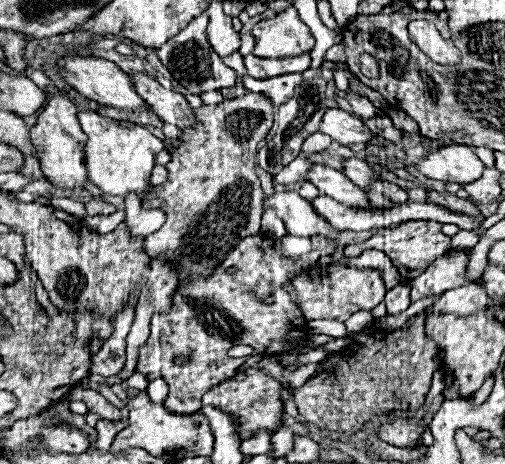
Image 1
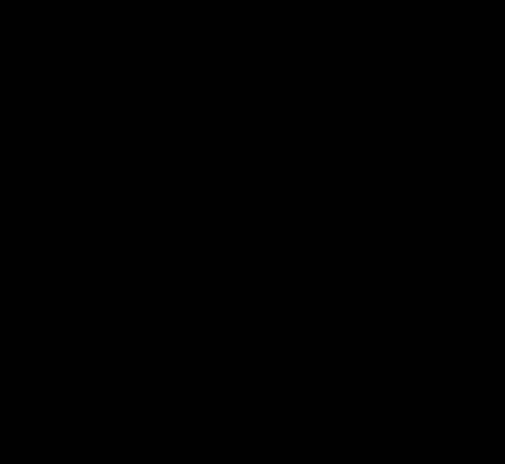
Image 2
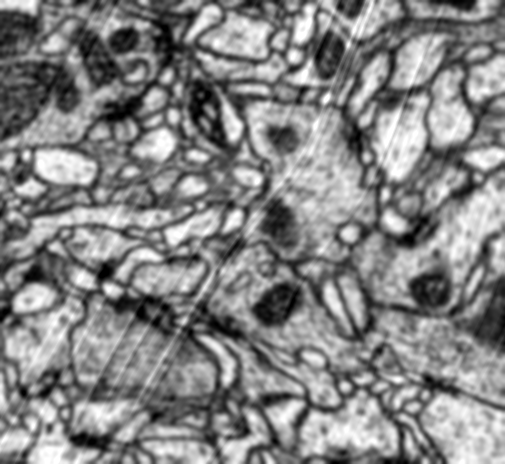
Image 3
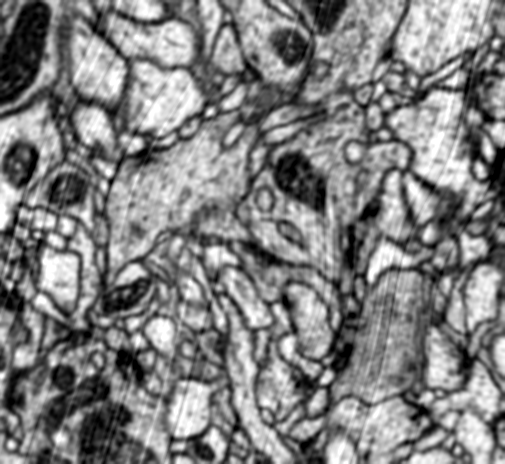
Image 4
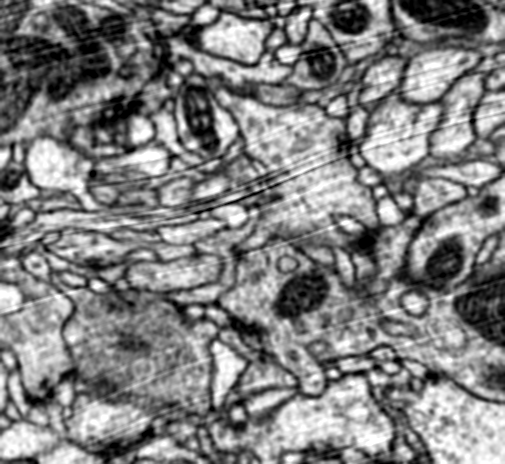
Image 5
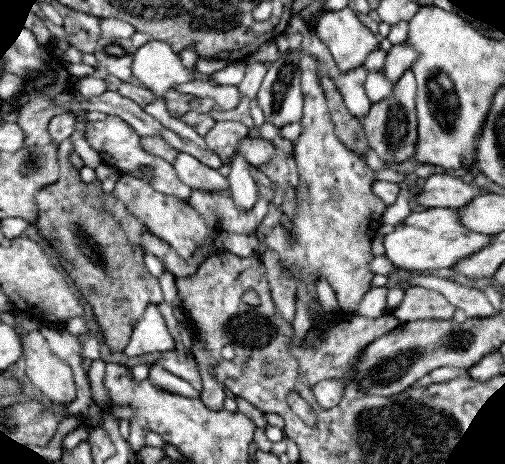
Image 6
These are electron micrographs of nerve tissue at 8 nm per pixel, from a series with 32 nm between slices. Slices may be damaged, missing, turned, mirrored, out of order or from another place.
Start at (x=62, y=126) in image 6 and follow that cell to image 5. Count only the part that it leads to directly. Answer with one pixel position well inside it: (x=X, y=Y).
(x=35, y=264)

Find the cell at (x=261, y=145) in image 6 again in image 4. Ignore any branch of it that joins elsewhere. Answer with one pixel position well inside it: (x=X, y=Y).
(x=192, y=292)

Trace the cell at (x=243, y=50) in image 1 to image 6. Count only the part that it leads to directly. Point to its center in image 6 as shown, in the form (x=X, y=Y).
(x=375, y=62)

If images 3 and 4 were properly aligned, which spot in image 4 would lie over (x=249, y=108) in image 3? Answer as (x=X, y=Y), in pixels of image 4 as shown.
(x=117, y=261)

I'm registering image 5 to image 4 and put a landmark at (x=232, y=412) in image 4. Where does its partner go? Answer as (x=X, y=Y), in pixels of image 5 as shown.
(x=53, y=209)

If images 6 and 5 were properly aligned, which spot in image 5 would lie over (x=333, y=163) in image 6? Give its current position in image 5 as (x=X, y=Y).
(x=286, y=127)

